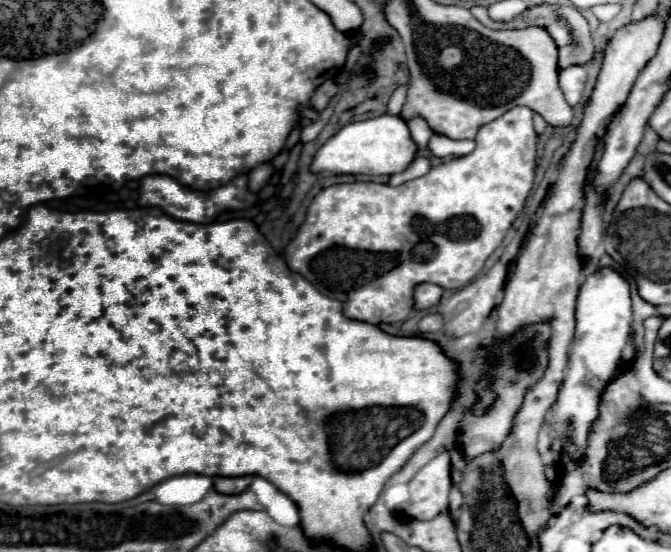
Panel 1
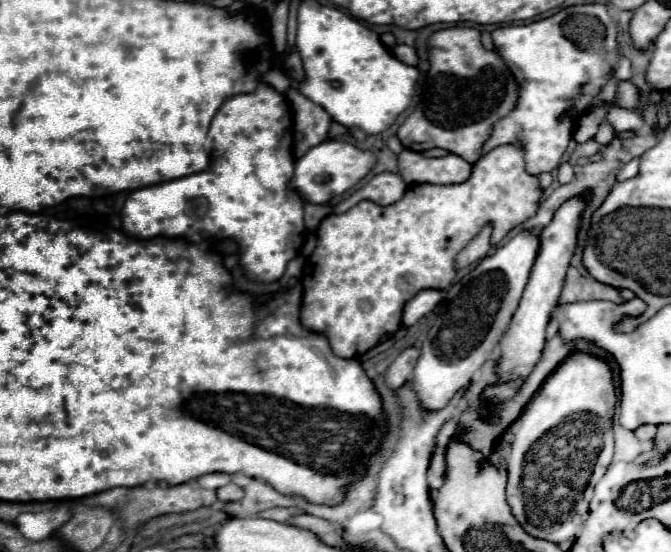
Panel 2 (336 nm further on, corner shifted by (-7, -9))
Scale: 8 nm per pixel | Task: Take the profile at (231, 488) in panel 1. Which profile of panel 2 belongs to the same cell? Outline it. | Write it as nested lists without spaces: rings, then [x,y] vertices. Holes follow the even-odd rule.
[[[229,483],[229,485],[225,485],[225,487],[219,487],[219,489],[217,489],[217,499],[219,499],[219,501],[223,501],[223,503],[239,501],[241,497],[243,497],[243,489],[241,489],[241,487],[237,487],[237,485],[233,485],[233,483]]]

